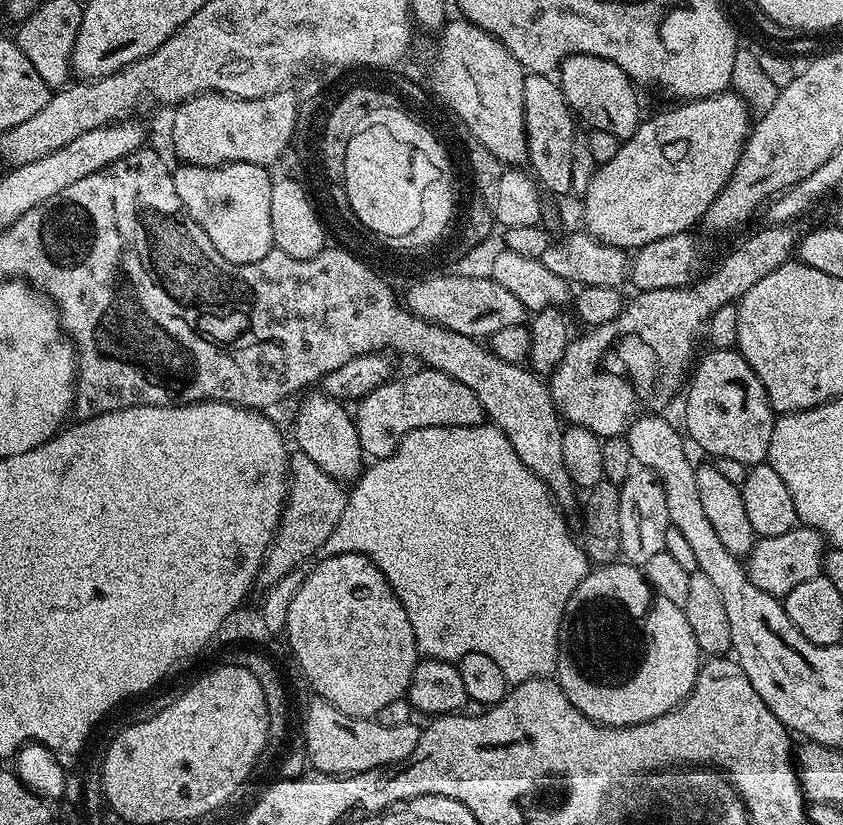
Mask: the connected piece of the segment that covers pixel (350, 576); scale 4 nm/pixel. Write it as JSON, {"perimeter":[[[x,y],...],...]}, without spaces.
{"perimeter":[[[347,552],[337,556],[324,556],[321,561],[321,564],[312,573],[309,571],[305,575],[302,586],[296,591],[294,598],[290,602],[286,625],[288,644],[292,647],[292,652],[296,655],[296,660],[300,663],[300,668],[304,671],[304,676],[308,679],[309,686],[316,691],[313,693],[319,699],[330,702],[335,708],[351,716],[374,718],[378,714],[378,710],[382,710],[382,706],[387,706],[390,702],[394,702],[394,698],[404,696],[412,681],[412,675],[418,663],[418,653],[414,630],[410,626],[410,618],[406,618],[406,610],[402,606],[400,599],[394,594],[394,590],[386,582],[382,570],[378,570],[378,566],[374,566],[374,562],[370,562],[370,558],[366,558],[360,552]]]}

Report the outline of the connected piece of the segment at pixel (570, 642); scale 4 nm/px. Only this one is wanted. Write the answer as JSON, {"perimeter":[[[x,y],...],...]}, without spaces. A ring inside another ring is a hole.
{"perimeter":[[[613,562],[593,567],[566,602],[555,675],[566,698],[587,720],[605,728],[625,728],[664,716],[691,694],[701,663],[702,653],[684,610],[655,592],[637,565]]]}

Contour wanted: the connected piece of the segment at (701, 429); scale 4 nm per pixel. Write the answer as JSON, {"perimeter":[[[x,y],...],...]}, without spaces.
{"perimeter":[[[712,348],[702,356],[695,361],[687,381],[688,397],[684,400],[684,424],[682,423],[687,439],[691,443],[693,440],[702,451],[709,452],[709,457],[712,458],[730,458],[749,466],[765,463],[768,459],[774,413],[758,374],[750,370],[750,362],[746,362],[746,358],[742,358],[736,348]]]}

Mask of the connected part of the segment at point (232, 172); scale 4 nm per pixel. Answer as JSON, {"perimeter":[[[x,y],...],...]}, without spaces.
{"perimeter":[[[181,163],[173,171],[174,190],[182,202],[187,219],[206,230],[206,238],[214,242],[214,250],[235,264],[258,262],[267,252],[273,251],[272,231],[270,230],[270,190],[273,177],[263,164],[220,164],[217,168],[207,168],[197,164]]]}

